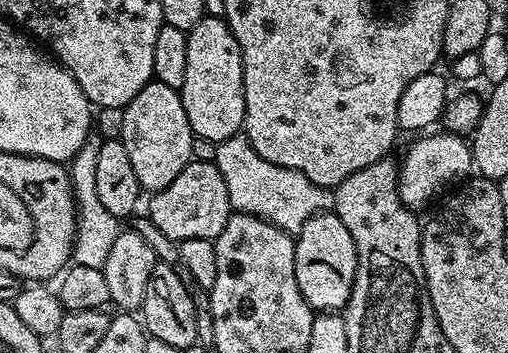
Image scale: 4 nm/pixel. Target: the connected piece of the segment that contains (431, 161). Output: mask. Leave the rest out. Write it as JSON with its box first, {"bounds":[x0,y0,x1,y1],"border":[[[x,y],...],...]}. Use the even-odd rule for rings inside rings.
{"bounds":[398,131,472,211],"border":[[[434,131],[429,135],[422,135],[411,140],[414,142],[407,147],[406,154],[403,155],[398,165],[398,194],[409,209],[422,211],[422,208],[441,189],[449,190],[451,186],[461,182],[471,172],[472,149],[467,138],[449,131],[438,132]],[[453,181],[458,182],[453,183]]]}

